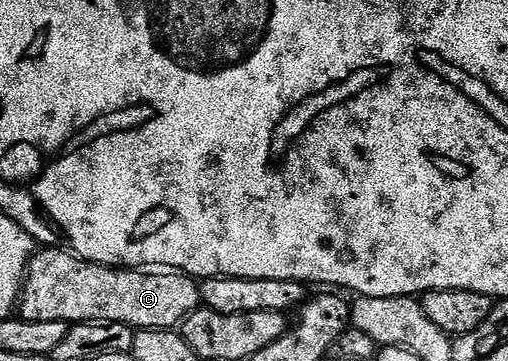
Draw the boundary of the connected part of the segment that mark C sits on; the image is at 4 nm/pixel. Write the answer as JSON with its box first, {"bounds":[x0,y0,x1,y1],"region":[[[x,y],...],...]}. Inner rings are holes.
{"bounds":[20,247,200,329],"region":[[[42,247],[35,252],[30,259],[30,264],[26,266],[26,276],[22,282],[20,294],[20,317],[23,321],[68,321],[71,323],[124,323],[131,329],[174,329],[181,326],[182,321],[193,309],[200,305],[200,285],[195,278],[188,273],[177,271],[143,271],[141,269],[127,269],[125,267],[115,267],[113,265],[98,265],[95,261],[84,261],[81,257],[74,256],[73,253],[62,247]]]}

